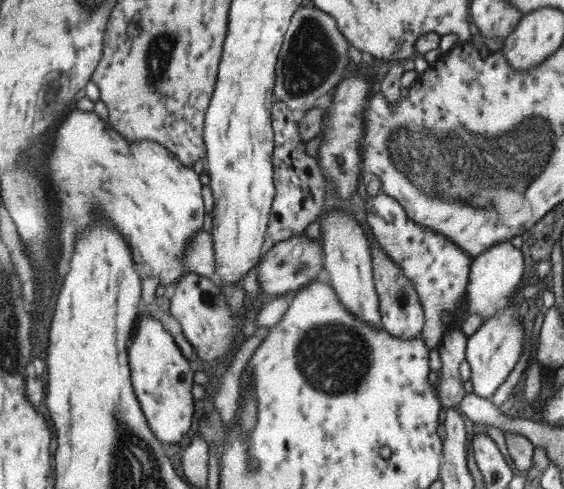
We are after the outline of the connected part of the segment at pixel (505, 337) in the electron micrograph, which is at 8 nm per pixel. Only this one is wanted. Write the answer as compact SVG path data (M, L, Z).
M507 242L498 243L472 258L469 266L465 304L467 315L481 319L478 328L466 337L465 361L469 364L471 391L489 400L498 385L515 367L523 345L523 323L517 320L517 305L511 307L525 267L521 251Z

